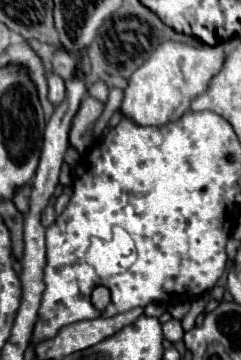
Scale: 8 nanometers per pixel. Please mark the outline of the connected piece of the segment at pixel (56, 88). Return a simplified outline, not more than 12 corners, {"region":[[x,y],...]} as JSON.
{"region":[[49,74],[49,100],[57,106],[65,98],[61,76]]}

